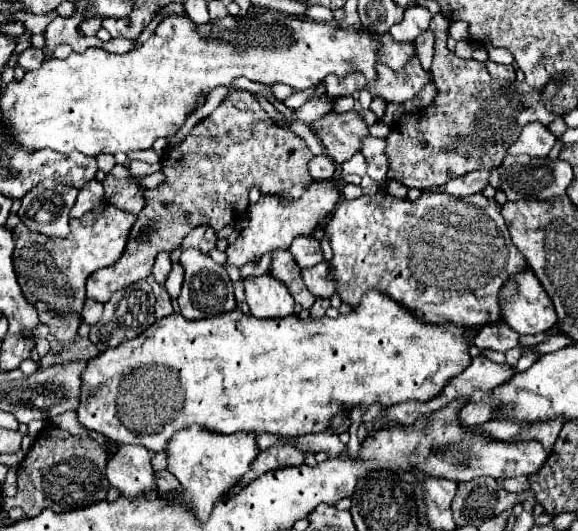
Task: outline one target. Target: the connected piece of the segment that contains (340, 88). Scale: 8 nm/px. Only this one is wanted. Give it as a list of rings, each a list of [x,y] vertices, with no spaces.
[[[349,72],[345,78],[339,78],[335,74],[329,74],[325,78],[325,90],[327,94],[339,98],[339,96],[353,96],[367,84],[365,76],[361,72]]]

